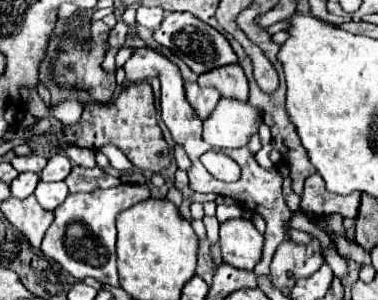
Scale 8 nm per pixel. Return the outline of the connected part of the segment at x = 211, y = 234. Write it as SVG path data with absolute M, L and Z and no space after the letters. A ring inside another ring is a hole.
M204 216L203 223L206 227L207 238L211 244L216 243L219 240L219 226L220 223L218 222L215 216Z

